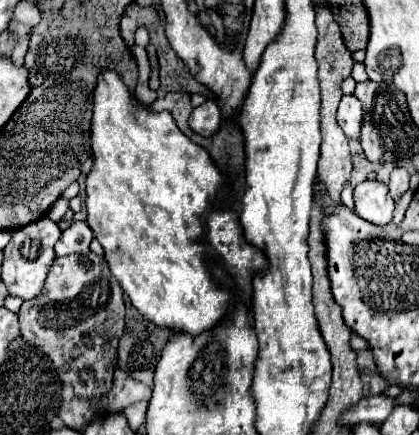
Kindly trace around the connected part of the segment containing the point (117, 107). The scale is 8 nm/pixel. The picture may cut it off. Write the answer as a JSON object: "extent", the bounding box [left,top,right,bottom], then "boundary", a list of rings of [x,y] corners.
{"extent":[86,70,266,336],"boundary":[[[112,70],[100,72],[96,80],[90,148],[94,166],[86,176],[86,222],[102,244],[112,274],[148,322],[162,328],[182,330],[190,336],[198,336],[216,326],[228,312],[232,296],[212,280],[212,258],[232,274],[234,282],[240,286],[242,302],[250,298],[250,280],[254,270],[266,264],[266,256],[244,240],[234,210],[228,208],[226,212],[226,208],[220,208],[218,204],[212,208],[218,190],[224,186],[224,178],[212,164],[210,154],[180,132],[170,112],[154,112],[150,106],[134,102],[130,88]]]}

